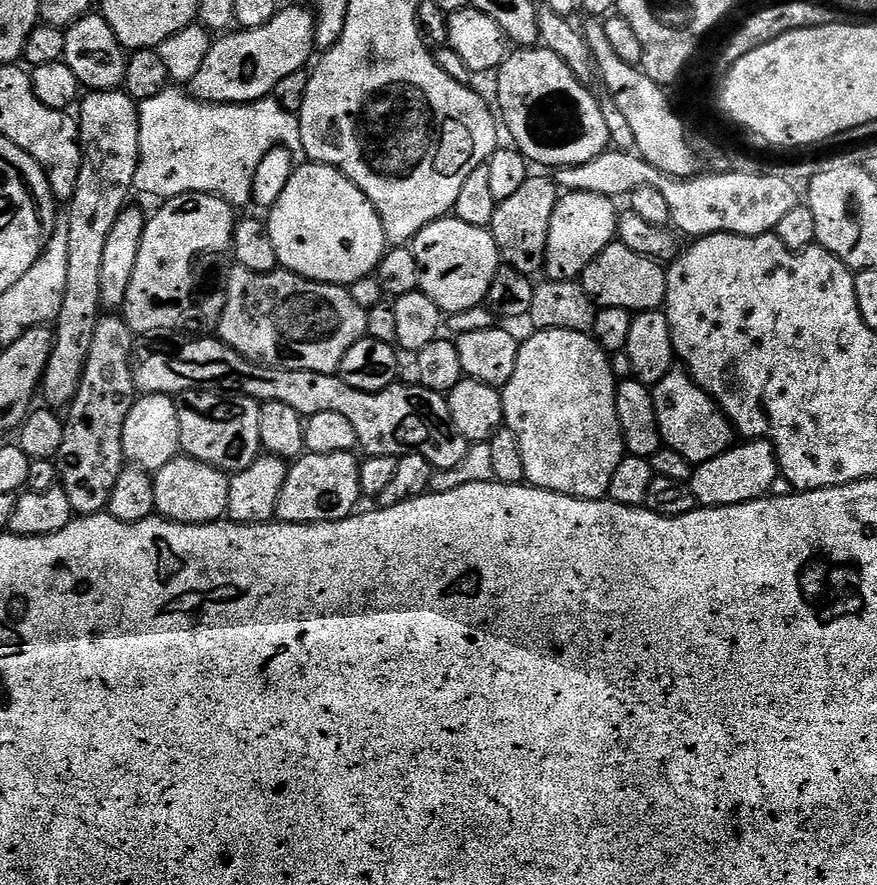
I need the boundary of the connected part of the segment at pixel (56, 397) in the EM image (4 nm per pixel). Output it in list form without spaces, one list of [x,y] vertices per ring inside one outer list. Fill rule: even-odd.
[[[124,90],[89,92],[92,93],[88,97],[85,95],[78,104],[80,153],[84,157],[80,163],[78,186],[66,206],[70,224],[66,290],[60,310],[54,316],[52,353],[42,381],[43,399],[57,410],[67,409],[82,382],[94,326],[102,315],[102,253],[106,234],[110,234],[110,226],[114,226],[118,214],[129,201],[128,195],[134,192],[136,171],[140,168],[140,110],[137,101]]]

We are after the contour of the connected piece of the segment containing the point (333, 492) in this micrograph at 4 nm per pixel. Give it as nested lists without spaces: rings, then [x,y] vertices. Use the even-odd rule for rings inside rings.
[[[336,446],[331,450],[308,451],[289,467],[288,477],[280,491],[280,499],[285,505],[288,503],[292,508],[340,508],[361,499],[360,460],[348,452],[352,450]]]

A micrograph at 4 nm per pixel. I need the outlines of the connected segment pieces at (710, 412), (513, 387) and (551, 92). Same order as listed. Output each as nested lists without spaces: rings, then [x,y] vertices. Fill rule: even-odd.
[[[676,371],[665,372],[663,376],[659,377],[657,384],[660,385],[655,385],[657,425],[663,431],[665,428],[678,443],[685,444],[688,448],[720,450],[731,445],[733,443],[733,421],[722,411],[721,405],[714,399],[713,393],[703,383],[695,384],[686,373]]]
[[[556,326],[560,328],[544,328],[541,332],[533,334],[529,340],[525,339],[520,346],[518,354],[518,364],[514,366],[514,372],[510,374],[510,378],[506,381],[502,388],[504,397],[504,418],[507,427],[516,431],[520,439],[520,449],[524,455],[524,466],[529,473],[533,472],[535,479],[540,482],[551,482],[556,486],[572,486],[568,484],[604,484],[611,485],[614,470],[618,468],[618,462],[626,454],[626,437],[624,428],[620,424],[618,418],[618,406],[616,405],[616,385],[618,376],[612,373],[612,364],[608,361],[609,353],[603,344],[596,339],[595,335],[589,334],[587,331],[576,332],[572,326]]]
[[[528,46],[505,56],[496,76],[499,115],[512,131],[515,147],[529,161],[575,166],[590,162],[609,147],[608,120],[589,85],[558,54],[543,46]]]

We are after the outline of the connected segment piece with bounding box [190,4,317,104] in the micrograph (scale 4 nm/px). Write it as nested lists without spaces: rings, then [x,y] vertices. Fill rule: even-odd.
[[[296,4],[293,8],[281,7],[276,15],[267,23],[249,27],[244,32],[236,32],[233,36],[224,36],[211,45],[208,56],[204,62],[210,62],[210,58],[224,58],[224,60],[240,60],[240,72],[226,72],[219,74],[209,73],[207,76],[197,75],[190,81],[190,88],[199,99],[209,102],[223,102],[226,104],[242,104],[253,100],[265,99],[269,94],[275,93],[278,82],[286,78],[286,74],[294,74],[305,67],[304,63],[312,56],[312,48],[316,44],[317,19],[311,7],[303,8]]]

